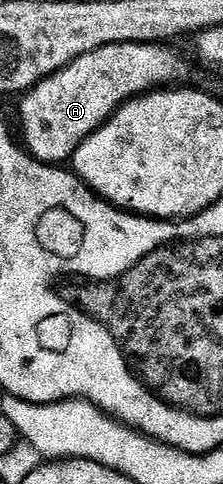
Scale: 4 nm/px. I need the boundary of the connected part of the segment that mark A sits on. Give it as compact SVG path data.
M157 43L105 45L77 57L57 73L42 79L36 87L29 88L18 100L19 127L23 130L21 143L27 154L42 163L66 164L66 159L68 162L75 150L130 99L190 80L187 78L191 67L186 57L169 48Z

